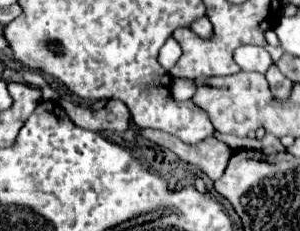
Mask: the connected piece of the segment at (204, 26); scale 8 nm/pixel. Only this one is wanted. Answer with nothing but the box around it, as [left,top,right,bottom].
[189,16,211,38]

